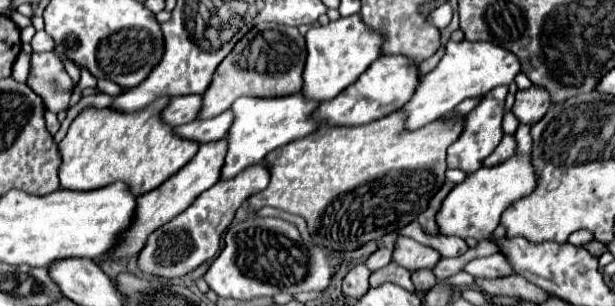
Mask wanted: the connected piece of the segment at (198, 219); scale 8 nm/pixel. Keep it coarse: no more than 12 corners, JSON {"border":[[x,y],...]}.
{"border":[[265,164],[219,180],[139,254],[153,276],[189,274],[219,250],[235,210],[267,188]]}

